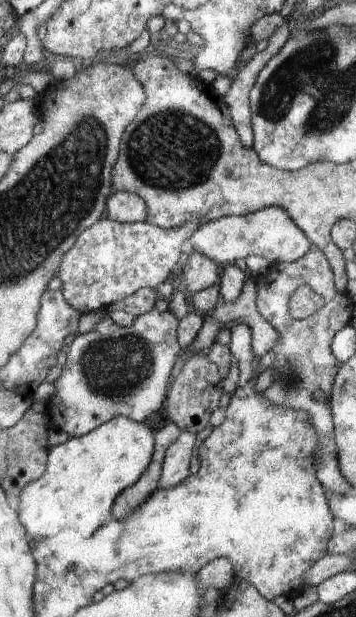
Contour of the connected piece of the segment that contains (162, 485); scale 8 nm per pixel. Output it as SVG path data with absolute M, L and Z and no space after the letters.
M182 432L181 436L171 443L164 456L158 490L172 489L191 475L189 462L196 437L194 434Z

